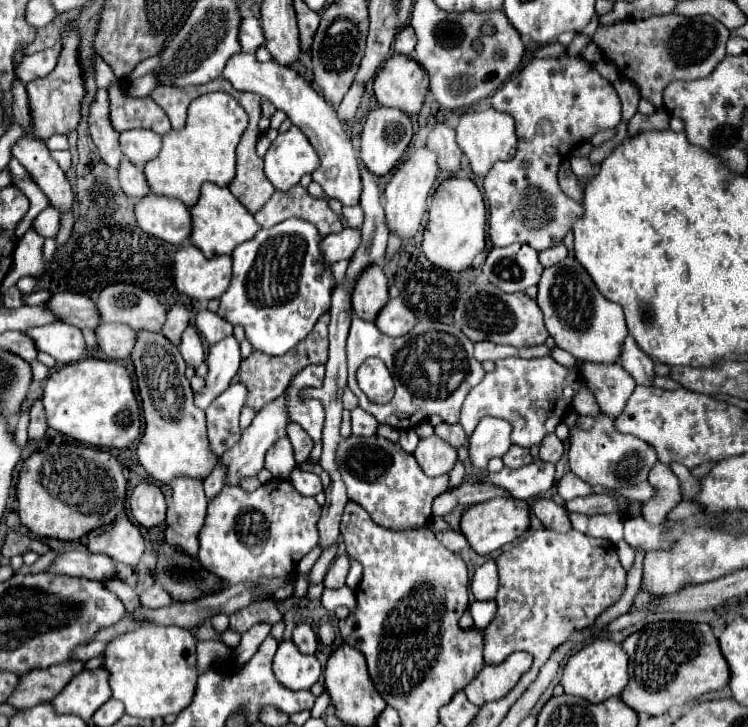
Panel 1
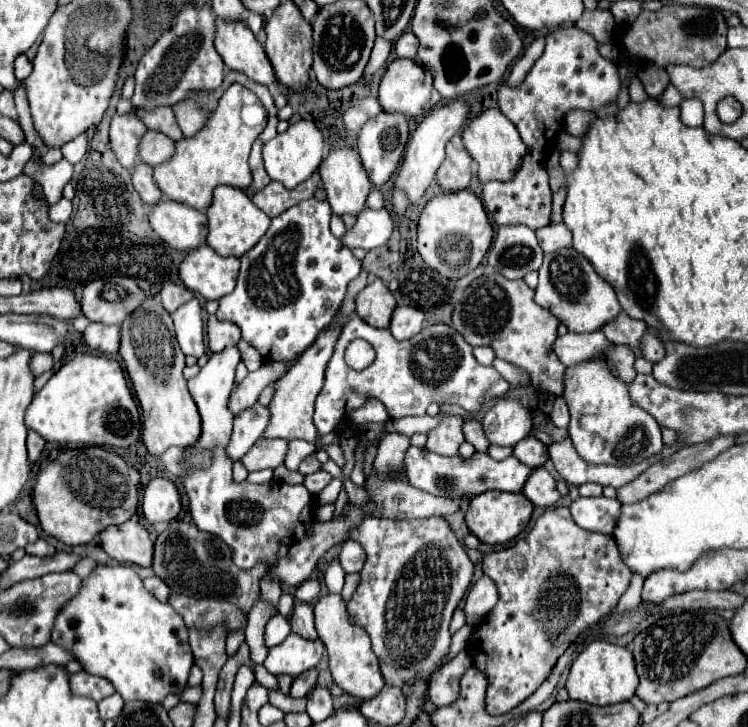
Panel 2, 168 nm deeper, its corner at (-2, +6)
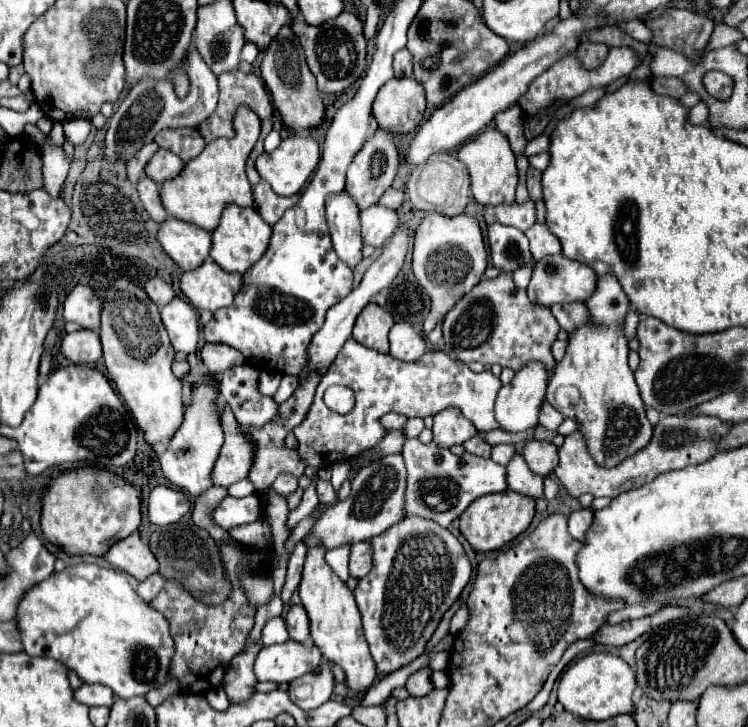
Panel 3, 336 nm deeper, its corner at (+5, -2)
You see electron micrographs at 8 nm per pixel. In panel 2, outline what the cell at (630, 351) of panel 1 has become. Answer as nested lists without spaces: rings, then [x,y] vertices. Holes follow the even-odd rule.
[[[623,310],[621,314],[615,318],[615,322],[607,322],[601,326],[601,332],[607,336],[607,340],[615,342],[615,344],[627,344],[635,350],[637,356],[641,356],[639,352],[639,338],[645,334],[647,326],[635,318],[629,318]]]

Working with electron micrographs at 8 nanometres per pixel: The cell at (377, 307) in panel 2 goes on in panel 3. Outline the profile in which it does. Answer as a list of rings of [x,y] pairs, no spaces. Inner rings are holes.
[[[370,302],[354,324],[352,338],[368,348],[378,352],[388,352],[388,330],[392,328],[394,318],[380,308],[376,302]]]

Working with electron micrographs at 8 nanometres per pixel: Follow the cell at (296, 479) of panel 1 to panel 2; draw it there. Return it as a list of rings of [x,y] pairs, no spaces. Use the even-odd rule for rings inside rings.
[[[319,470],[319,472],[313,472],[313,474],[309,474],[309,476],[305,478],[305,488],[307,488],[313,496],[317,496],[329,482],[331,482],[331,474]]]

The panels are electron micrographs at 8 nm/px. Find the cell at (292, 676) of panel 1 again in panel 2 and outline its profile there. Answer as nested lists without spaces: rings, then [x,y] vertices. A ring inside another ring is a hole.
[[[289,634],[281,644],[273,646],[263,662],[263,666],[273,674],[291,674],[299,676],[311,668],[315,668],[323,656],[321,640],[305,640],[297,634]]]

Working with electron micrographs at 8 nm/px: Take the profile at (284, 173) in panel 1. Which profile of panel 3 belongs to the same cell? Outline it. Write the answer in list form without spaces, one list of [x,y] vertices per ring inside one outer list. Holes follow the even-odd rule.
[[[288,136],[280,142],[280,146],[274,152],[264,152],[260,158],[256,158],[256,170],[258,174],[272,186],[272,190],[280,196],[292,196],[300,192],[310,174],[316,170],[320,162],[320,146],[312,136]]]

